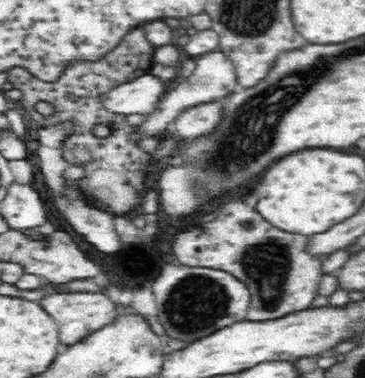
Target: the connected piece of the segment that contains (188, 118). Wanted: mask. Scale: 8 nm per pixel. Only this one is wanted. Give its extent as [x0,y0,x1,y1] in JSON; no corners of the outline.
[174,100,221,138]

